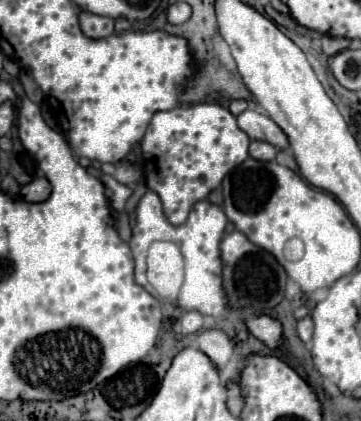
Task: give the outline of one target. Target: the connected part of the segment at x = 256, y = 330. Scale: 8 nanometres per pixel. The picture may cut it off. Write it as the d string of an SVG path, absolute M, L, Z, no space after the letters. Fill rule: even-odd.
M253 316L253 318L247 318L247 328L249 328L249 332L253 336L263 340L269 348L277 348L283 342L281 324L279 324L279 320L271 318L271 316Z

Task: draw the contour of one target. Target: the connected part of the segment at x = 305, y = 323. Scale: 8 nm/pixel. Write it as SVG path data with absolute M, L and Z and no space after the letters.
M305 316L297 322L297 332L299 332L299 338L303 342L311 342L311 334L313 334L313 320L311 316Z

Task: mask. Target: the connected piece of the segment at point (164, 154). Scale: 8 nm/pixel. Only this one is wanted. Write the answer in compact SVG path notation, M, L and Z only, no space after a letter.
M203 102L203 104L191 104L191 106L177 106L173 110L167 112L157 112L151 118L151 124L141 140L141 152L145 158L145 182L147 188L153 190L161 202L163 202L163 212L165 218L171 224L183 224L191 212L191 208L205 200L209 196L211 190L215 190L217 186L221 186L221 180L239 164L243 164L249 158L249 136L237 126L235 116L219 106L219 104L211 104L211 102Z

